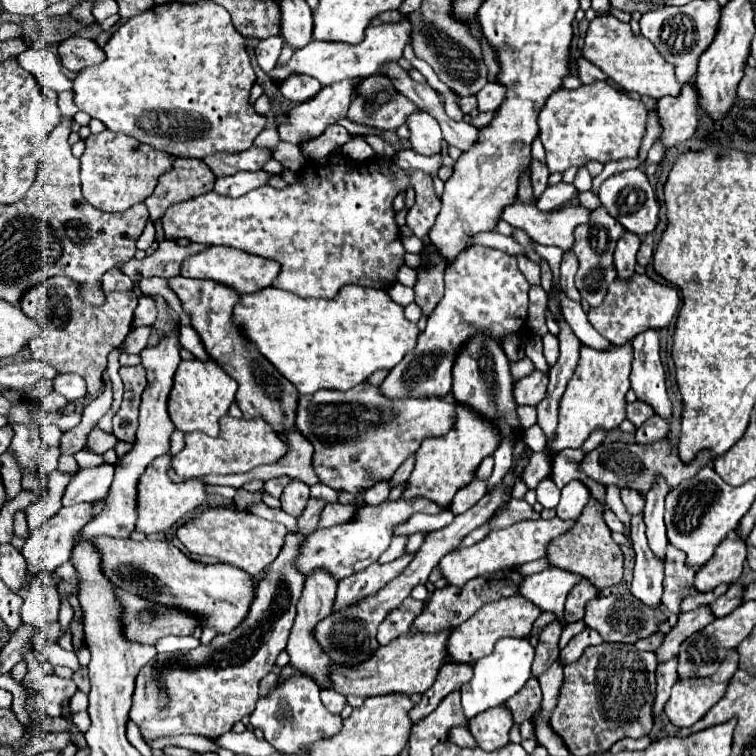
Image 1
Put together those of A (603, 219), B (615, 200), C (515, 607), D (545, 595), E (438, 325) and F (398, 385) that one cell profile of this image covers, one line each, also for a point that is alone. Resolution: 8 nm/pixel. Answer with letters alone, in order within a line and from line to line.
A
B
C
D
E F

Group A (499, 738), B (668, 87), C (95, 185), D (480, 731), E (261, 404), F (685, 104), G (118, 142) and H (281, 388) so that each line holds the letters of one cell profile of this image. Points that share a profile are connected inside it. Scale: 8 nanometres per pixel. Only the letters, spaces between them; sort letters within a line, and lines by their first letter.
A D
B
C G
E H
F

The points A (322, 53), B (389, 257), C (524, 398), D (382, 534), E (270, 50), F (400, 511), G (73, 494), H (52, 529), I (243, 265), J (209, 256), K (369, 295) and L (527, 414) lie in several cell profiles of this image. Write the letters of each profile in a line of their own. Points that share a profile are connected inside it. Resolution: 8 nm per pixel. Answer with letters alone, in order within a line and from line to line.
A
B
C
D F
E
G
H
I J
K
L

